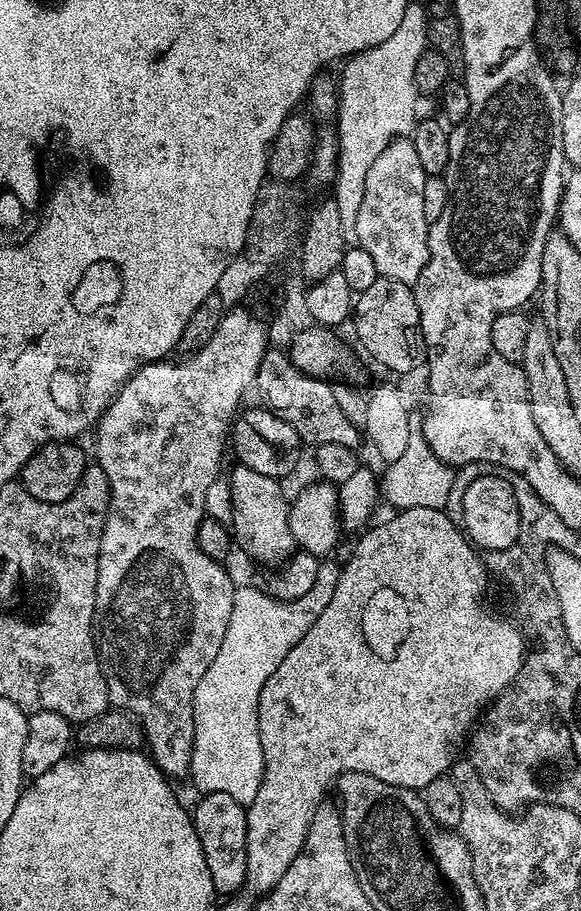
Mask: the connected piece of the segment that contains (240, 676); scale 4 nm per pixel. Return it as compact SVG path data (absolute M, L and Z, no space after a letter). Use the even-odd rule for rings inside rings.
M324 558L317 566L317 577L314 586L304 597L285 603L269 595L267 591L259 592L256 588L237 587L234 602L230 610L230 622L226 626L226 634L222 638L222 646L218 646L218 654L214 654L214 662L202 674L202 682L198 682L198 690L194 690L194 738L192 739L192 761L188 767L190 781L197 788L197 793L221 792L230 794L242 805L254 802L254 794L258 794L258 786L262 786L264 759L262 758L262 742L258 738L258 698L262 694L262 686L266 686L266 678L282 666L282 658L290 654L290 650L312 628L312 624L330 606L330 598L334 598L334 586L338 586L341 565L335 564L332 558Z

